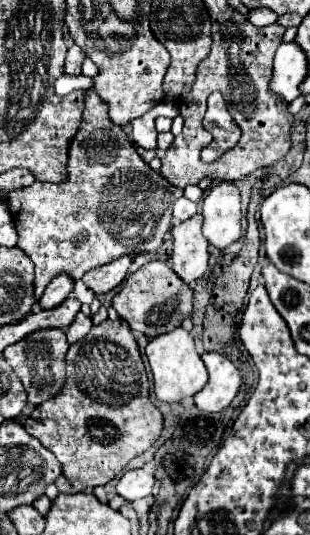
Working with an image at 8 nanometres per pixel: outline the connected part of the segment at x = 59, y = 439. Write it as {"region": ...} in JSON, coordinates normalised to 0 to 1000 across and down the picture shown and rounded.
{"region":[[[339,600],[216,656],[216,708],[184,742],[113,761],[87,779],[81,802],[152,836],[203,873],[203,888],[235,907],[235,918],[281,918],[352,903],[429,854],[474,843],[526,806],[526,779],[481,746],[481,708],[448,664],[442,637],[397,600]]]}

